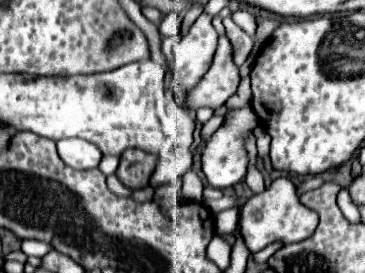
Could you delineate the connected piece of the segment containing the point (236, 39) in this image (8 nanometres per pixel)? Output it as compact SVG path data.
M228 16L224 18L224 26L226 26L226 36L232 44L232 58L234 58L234 64L240 68L244 64L244 58L252 52L252 44L254 40L250 36L246 36L236 24L234 20Z

